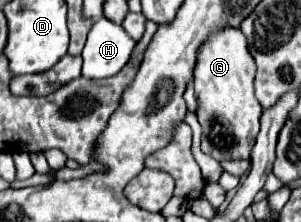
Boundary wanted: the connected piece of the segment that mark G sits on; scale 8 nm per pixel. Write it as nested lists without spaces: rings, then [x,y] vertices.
[[[227,24],[209,32],[207,40],[197,50],[193,86],[197,96],[197,118],[203,128],[201,150],[219,162],[249,158],[255,144],[263,108],[253,92],[253,76],[255,62],[249,56],[241,28]]]

